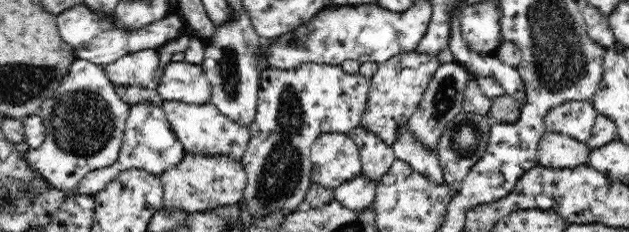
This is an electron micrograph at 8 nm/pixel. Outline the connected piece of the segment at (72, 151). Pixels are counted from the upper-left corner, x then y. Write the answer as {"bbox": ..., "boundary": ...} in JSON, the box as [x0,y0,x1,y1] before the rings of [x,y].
{"bbox":[23,58,130,196],"boundary":[[[76,58],[69,66],[69,72],[61,80],[54,96],[43,100],[40,105],[37,115],[44,121],[45,139],[38,148],[28,149],[23,157],[28,166],[43,178],[44,182],[65,192],[68,196],[75,194],[76,185],[86,174],[112,166],[120,156],[128,114],[130,114],[130,105],[118,96],[103,66]]]}

